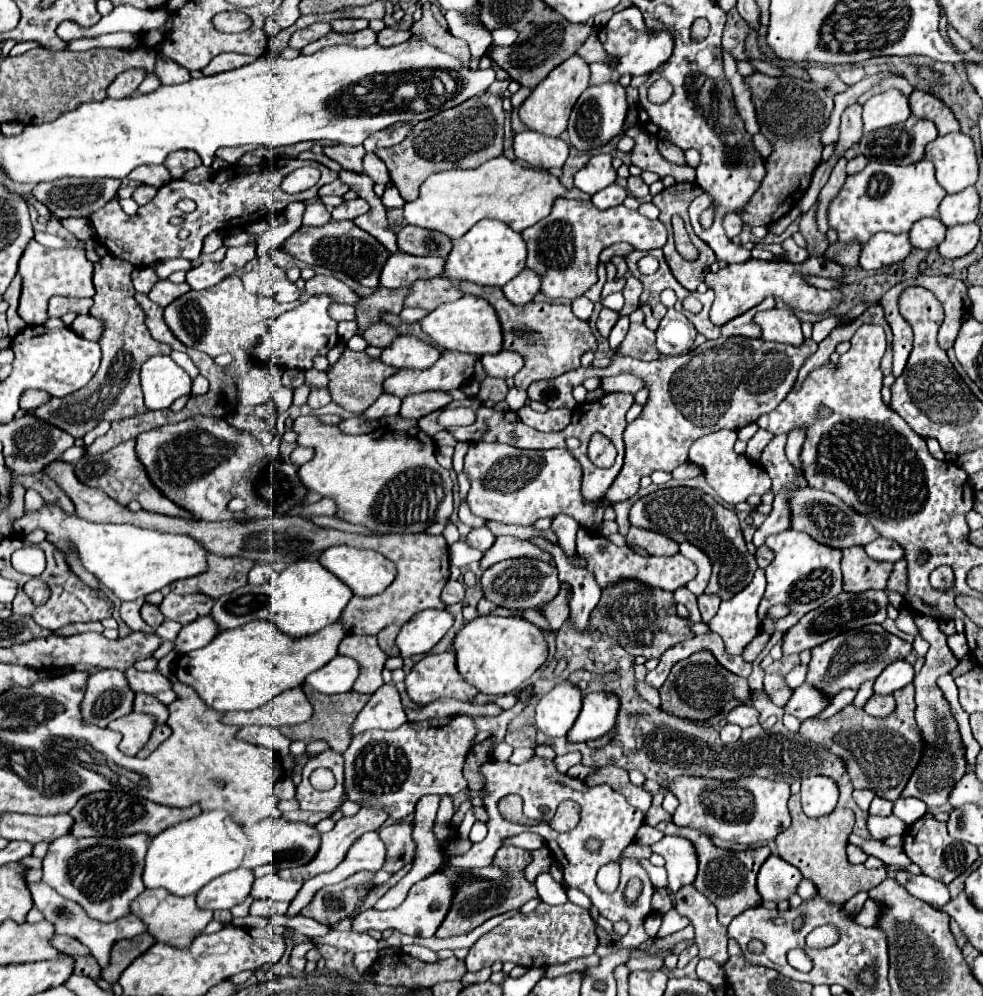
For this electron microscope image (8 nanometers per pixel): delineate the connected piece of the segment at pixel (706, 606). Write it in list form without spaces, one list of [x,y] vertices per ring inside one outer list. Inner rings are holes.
[[[700,595],[698,597],[698,609],[702,613],[702,623],[710,623],[710,619],[716,615],[720,605],[720,599],[716,595]]]

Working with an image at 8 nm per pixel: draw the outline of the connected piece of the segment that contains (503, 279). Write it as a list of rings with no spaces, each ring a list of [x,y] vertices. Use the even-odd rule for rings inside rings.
[[[482,219],[478,221],[466,235],[462,235],[460,239],[454,241],[452,253],[446,257],[446,269],[442,273],[442,277],[452,279],[456,285],[460,281],[472,281],[472,283],[480,283],[480,285],[490,285],[490,287],[502,287],[506,285],[510,279],[514,279],[522,269],[526,267],[526,243],[522,239],[520,233],[512,231],[506,223],[502,221],[494,221],[494,219]]]

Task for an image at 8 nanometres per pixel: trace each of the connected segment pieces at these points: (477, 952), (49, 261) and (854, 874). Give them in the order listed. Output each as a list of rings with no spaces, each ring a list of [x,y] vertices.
[[[570,901],[564,905],[540,903],[532,913],[516,913],[514,917],[502,921],[498,927],[482,935],[470,949],[466,957],[466,967],[468,971],[480,971],[482,967],[490,967],[494,961],[514,961],[522,967],[548,967],[556,963],[566,963],[576,957],[592,955],[596,947],[598,937],[588,909],[578,907]]]
[[[30,241],[22,259],[20,259],[20,275],[22,275],[22,295],[18,305],[18,315],[28,325],[42,325],[46,321],[46,303],[54,295],[64,297],[92,297],[92,271],[94,265],[86,259],[82,249],[48,249],[38,241]]]
[[[798,793],[790,797],[788,807],[792,815],[792,825],[782,835],[776,837],[778,853],[784,861],[798,867],[800,873],[816,885],[818,893],[824,899],[830,899],[832,903],[846,903],[858,891],[870,891],[872,887],[880,885],[886,879],[886,869],[870,871],[864,865],[848,863],[846,845],[848,845],[848,835],[852,833],[854,827],[854,813],[850,809],[834,809],[830,815],[812,819],[804,815]]]

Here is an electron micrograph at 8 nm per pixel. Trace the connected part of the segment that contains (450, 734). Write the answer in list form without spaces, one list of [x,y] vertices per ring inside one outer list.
[[[466,715],[408,721],[396,731],[364,731],[352,739],[344,753],[348,799],[382,807],[392,819],[400,821],[414,811],[424,795],[456,795],[468,787],[462,767],[476,735],[478,729]]]

